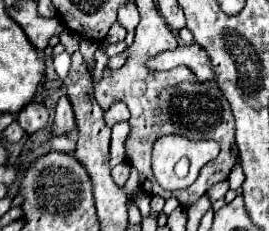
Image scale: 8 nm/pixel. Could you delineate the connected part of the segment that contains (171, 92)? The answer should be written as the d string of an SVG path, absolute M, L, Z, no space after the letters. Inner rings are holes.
M147 17L147 22L140 21L140 25L136 27L134 41L127 48L130 54L125 65L115 71L109 71L105 66L103 78L100 81L94 81L93 95L104 111L108 111L114 101L124 101L126 107L130 109L130 121L128 121L130 135L124 143L126 163L138 171L140 187L150 195L170 197L168 191L160 189L160 185L152 177L152 169L150 169L150 151L152 151L152 145L158 137L162 137L162 135L184 135L188 139L214 139L220 145L218 157L214 161L206 163L204 173L200 173L198 179L190 187L186 187L182 191L176 191L178 201L184 207L190 207L214 183L228 179L228 175L230 175L230 171L236 163L236 159L232 159L234 117L232 117L230 105L228 105L226 97L220 93L216 81L200 83L200 81L196 81L196 75L192 71L188 71L186 67L176 67L172 71L162 71L162 73L146 69L146 65L144 65L146 59L178 46L172 30L164 22L163 17L157 17L156 21L151 18ZM147 26L152 26L151 38Z

